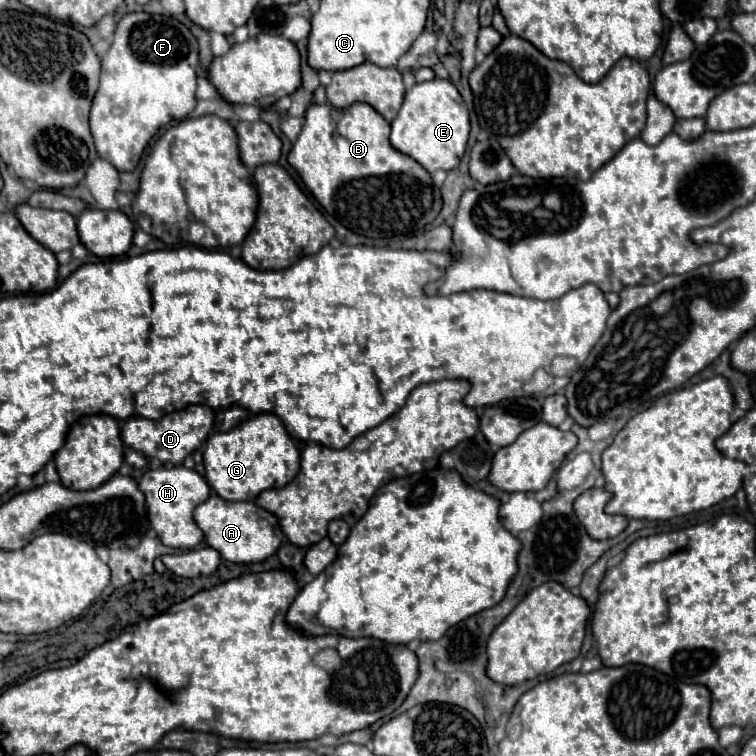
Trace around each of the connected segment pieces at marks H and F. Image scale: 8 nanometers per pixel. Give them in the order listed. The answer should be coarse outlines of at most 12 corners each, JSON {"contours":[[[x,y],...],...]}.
{"contours":[[[185,466],[139,480],[149,526],[171,548],[193,548],[203,532],[193,510],[209,484]],[[125,14],[91,106],[97,154],[131,172],[197,104],[179,20]]]}

